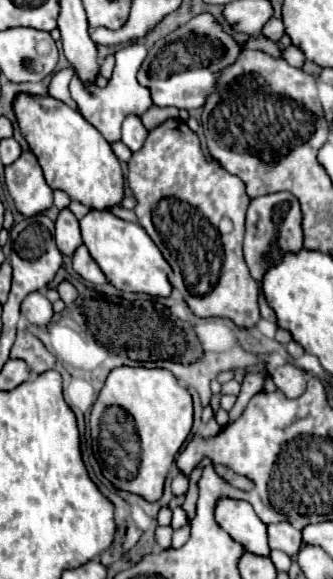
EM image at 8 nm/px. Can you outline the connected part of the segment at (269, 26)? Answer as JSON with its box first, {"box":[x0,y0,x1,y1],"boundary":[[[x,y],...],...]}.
{"box":[261,18,285,42],"boundary":[[[271,18],[265,26],[263,26],[263,30],[261,30],[269,40],[273,40],[273,42],[279,42],[281,40],[281,36],[285,34],[285,24],[279,20],[279,18]]]}

